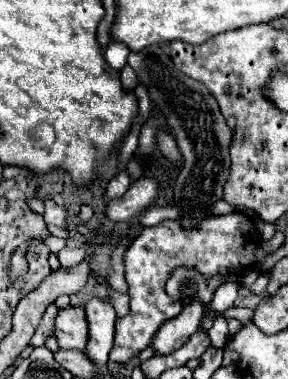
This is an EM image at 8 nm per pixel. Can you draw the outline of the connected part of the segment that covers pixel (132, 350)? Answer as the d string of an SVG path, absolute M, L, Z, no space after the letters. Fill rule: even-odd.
M242 211L208 217L190 231L186 231L180 221L172 219L166 219L154 227L144 227L124 253L130 313L122 319L116 319L110 361L126 363L130 357L138 355L142 349L150 345L158 327L166 319L172 319L182 311L182 303L166 295L164 289L168 277L176 267L194 269L206 277L222 275L222 283L240 283L242 275L256 265L258 247L260 235L254 227L254 221Z

